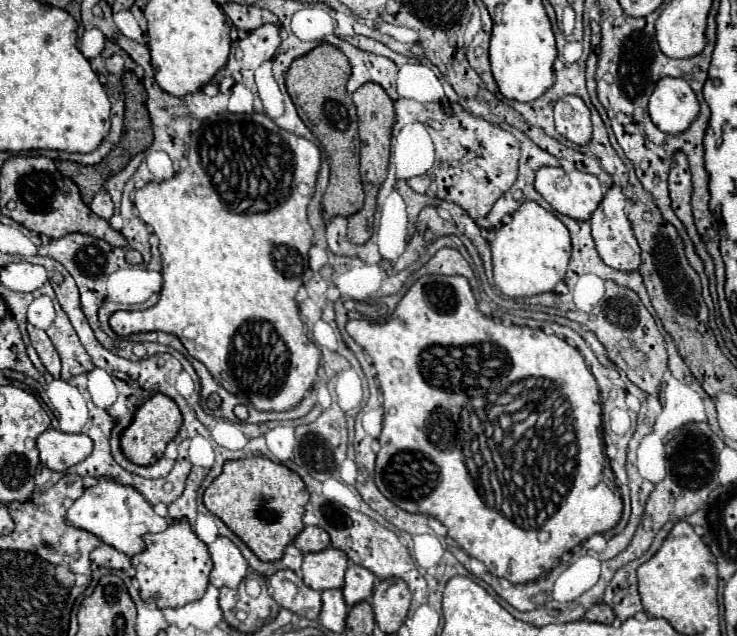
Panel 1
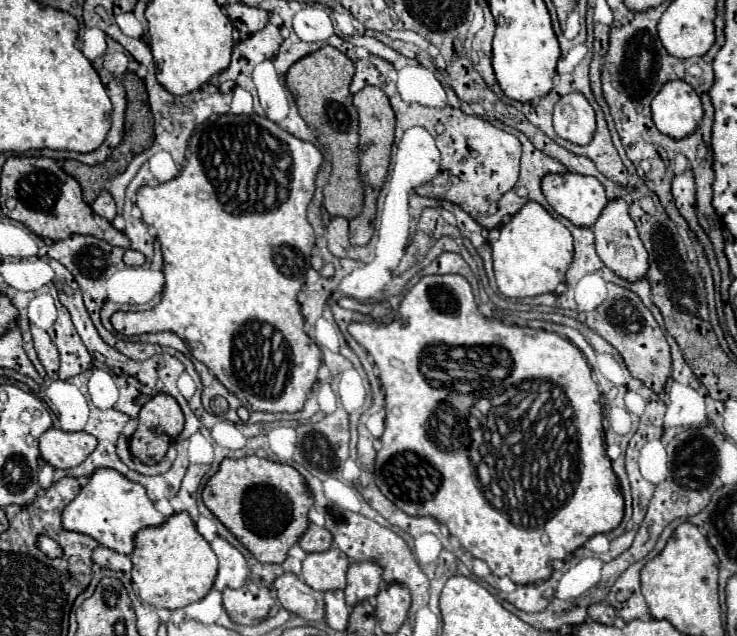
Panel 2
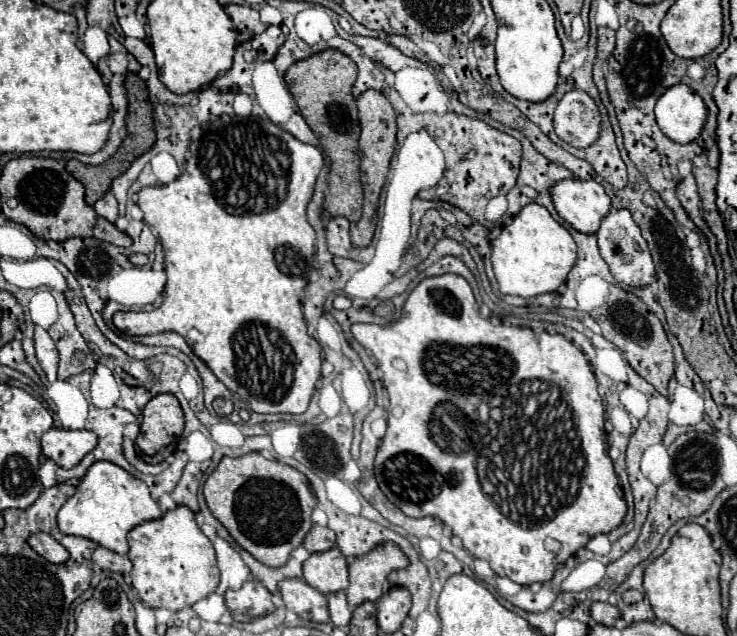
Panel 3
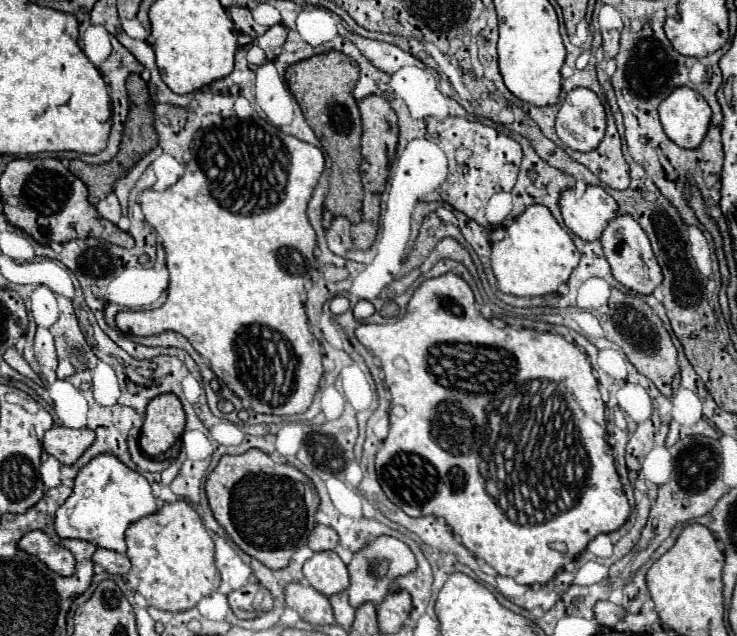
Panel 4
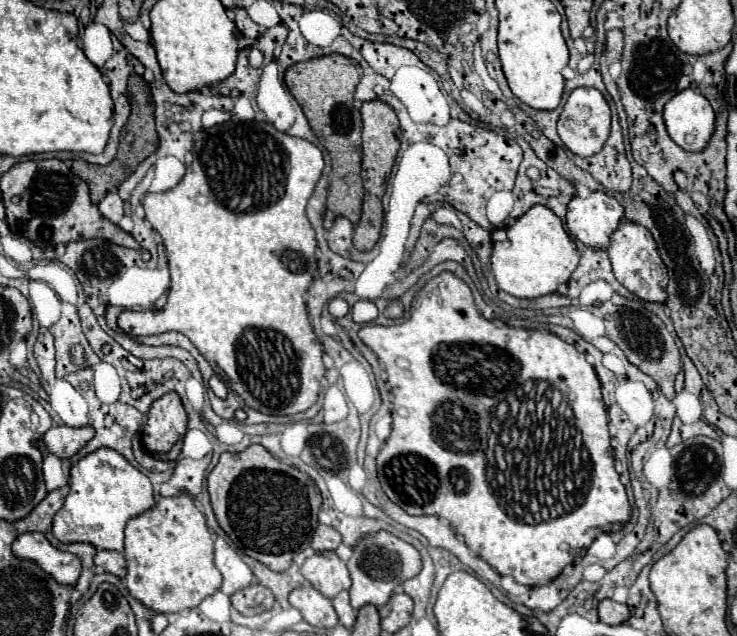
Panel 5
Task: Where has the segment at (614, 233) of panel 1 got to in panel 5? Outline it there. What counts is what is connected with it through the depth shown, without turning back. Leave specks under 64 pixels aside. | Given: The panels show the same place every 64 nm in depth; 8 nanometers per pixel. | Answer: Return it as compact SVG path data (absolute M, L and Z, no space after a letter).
M622 220L618 224L618 228L612 232L606 252L610 256L614 276L622 286L626 286L632 294L636 294L642 300L664 302L664 298L666 298L664 286L668 282L668 274L666 274L664 264L656 252L656 242L648 234L648 230L644 230L644 226L634 224L630 220Z

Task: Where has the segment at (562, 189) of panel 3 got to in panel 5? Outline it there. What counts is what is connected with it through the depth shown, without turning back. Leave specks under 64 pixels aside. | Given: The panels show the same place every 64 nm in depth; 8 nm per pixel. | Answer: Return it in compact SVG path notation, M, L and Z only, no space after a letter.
M602 190L590 192L588 198L574 196L566 208L568 230L592 248L606 248L608 236L622 220L624 208Z

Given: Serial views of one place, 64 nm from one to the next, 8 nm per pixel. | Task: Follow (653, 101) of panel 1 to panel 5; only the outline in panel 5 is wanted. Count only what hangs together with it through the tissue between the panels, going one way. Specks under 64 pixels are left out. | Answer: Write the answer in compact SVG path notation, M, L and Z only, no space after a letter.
M686 88L666 102L664 124L680 148L700 152L712 136L714 110L702 94Z

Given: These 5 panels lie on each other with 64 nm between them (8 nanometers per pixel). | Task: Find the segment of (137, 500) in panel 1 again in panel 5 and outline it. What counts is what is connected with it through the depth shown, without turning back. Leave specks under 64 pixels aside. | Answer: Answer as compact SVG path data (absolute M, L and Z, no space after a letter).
M100 448L84 456L70 470L70 494L64 506L54 516L52 532L64 542L88 542L104 550L124 550L124 528L130 518L136 518L156 504L148 476L130 466L116 450Z

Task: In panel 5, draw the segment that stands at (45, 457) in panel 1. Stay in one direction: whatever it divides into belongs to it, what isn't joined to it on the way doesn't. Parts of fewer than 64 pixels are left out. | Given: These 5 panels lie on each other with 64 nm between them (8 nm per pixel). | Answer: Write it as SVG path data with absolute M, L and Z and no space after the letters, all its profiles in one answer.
M52 426L46 434L44 434L44 444L48 448L48 452L52 452L54 456L62 458L62 460L70 460L72 456L76 456L86 442L90 442L94 436L92 426L82 426L82 428L70 428L70 426Z

